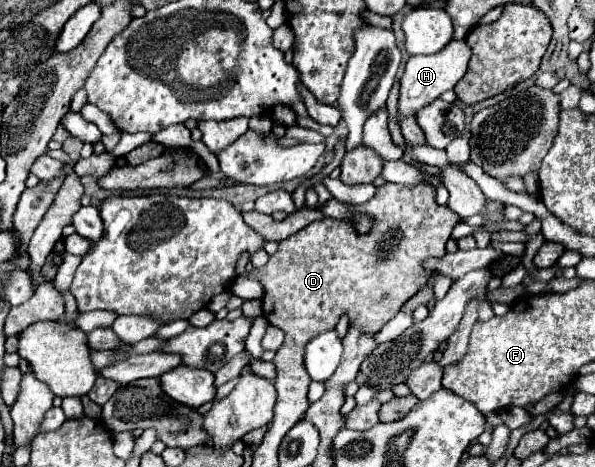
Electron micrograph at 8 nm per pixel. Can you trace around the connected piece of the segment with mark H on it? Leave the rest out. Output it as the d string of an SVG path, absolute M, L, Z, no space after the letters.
M452 39L442 51L434 53L434 55L412 55L406 61L404 67L404 75L400 77L400 91L398 91L398 117L396 121L400 123L404 117L416 115L422 107L426 107L428 103L432 103L434 99L438 99L444 91L454 89L454 85L464 77L468 61L470 61L470 47L466 45L466 41L456 41Z

